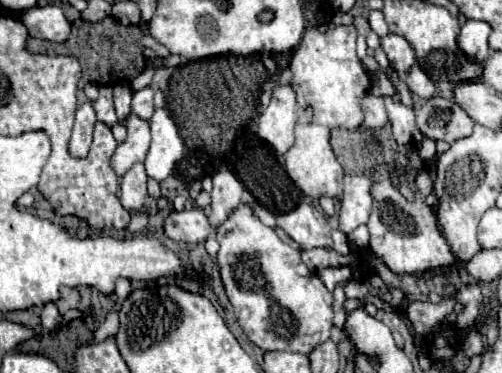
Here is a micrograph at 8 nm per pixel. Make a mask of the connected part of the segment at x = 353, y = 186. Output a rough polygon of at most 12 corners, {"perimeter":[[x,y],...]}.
{"perimeter":[[346,177],[340,225],[348,235],[368,223],[370,179]]}

